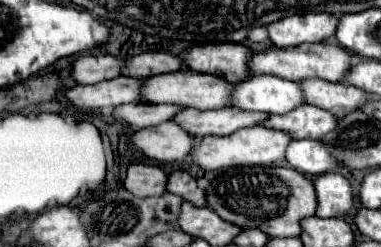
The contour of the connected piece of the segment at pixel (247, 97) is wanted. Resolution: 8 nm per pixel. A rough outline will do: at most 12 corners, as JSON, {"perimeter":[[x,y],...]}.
{"perimeter":[[250,75],[234,107],[284,115],[306,99],[300,83]]}

